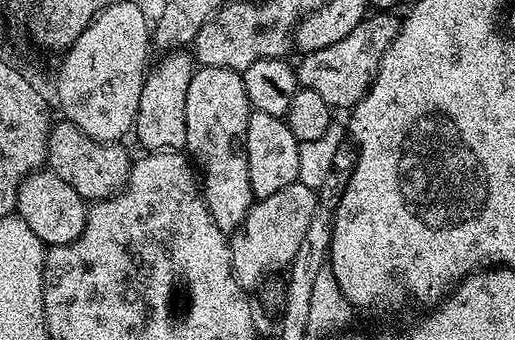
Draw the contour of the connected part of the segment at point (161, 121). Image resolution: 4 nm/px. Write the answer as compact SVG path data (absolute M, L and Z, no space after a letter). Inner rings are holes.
M185 48L166 51L161 54L158 62L155 60L149 66L146 78L140 91L140 107L136 111L133 136L138 136L138 141L146 151L182 151L186 148L188 127L186 126L186 104L188 103L188 83L192 83L196 65L191 54Z

